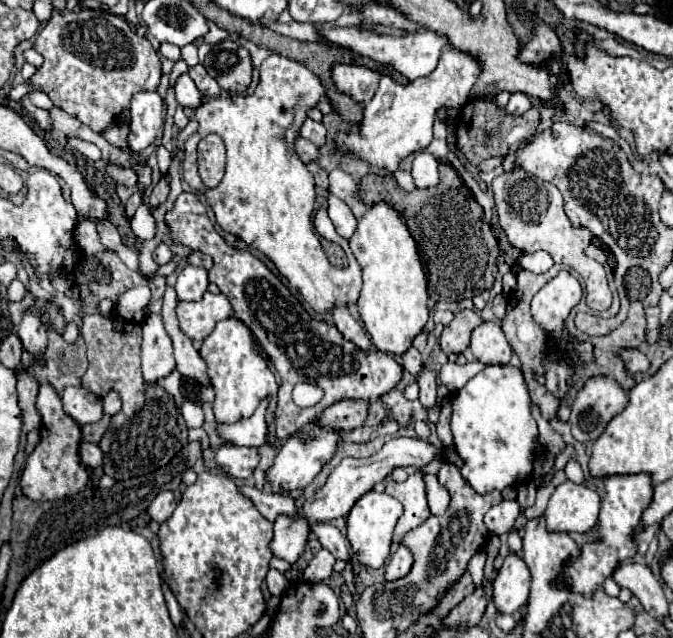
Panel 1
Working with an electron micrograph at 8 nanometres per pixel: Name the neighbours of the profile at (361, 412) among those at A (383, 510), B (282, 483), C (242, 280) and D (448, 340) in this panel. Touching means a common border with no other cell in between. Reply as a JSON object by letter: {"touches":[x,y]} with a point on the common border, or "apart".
{"A":"apart","B":{"touches":[327,426]},"C":{"touches":[337,402]},"D":"apart"}

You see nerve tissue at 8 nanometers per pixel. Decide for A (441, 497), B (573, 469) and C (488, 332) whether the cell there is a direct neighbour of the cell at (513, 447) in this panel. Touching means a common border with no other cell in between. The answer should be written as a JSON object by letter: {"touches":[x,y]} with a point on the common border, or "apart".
{"A":"apart","B":"apart","C":{"touches":[499,364]}}

